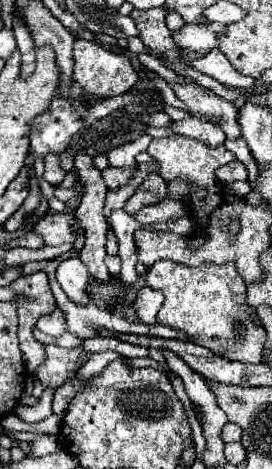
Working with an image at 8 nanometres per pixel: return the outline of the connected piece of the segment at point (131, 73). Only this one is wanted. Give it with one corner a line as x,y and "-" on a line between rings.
76,39
74,41
74,81
92,97
108,99
130,91
140,81
140,75
136,73
136,69
132,67
126,55
114,53
96,41

